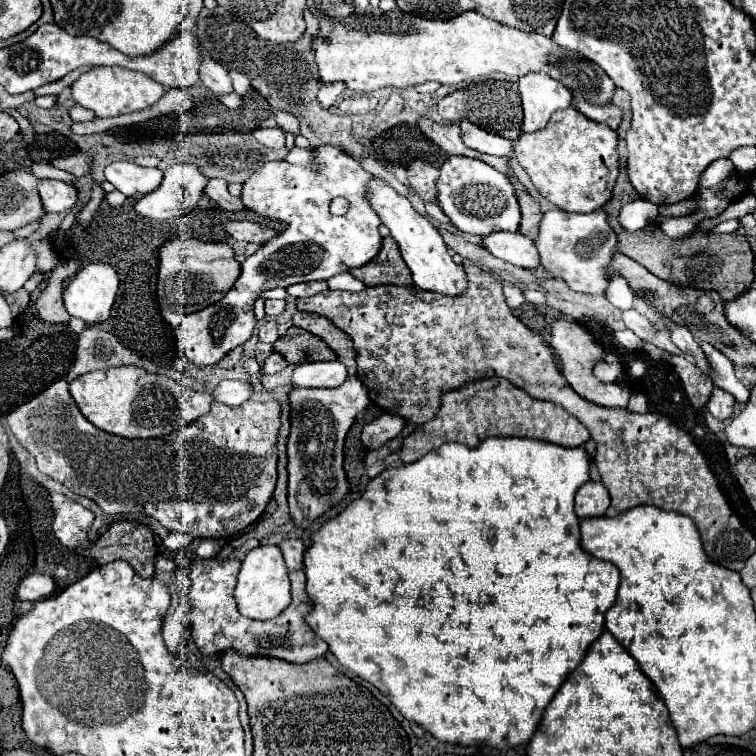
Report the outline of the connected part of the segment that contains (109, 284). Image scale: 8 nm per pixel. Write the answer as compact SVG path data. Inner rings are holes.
M87 264L67 284L63 302L73 318L87 324L109 318L119 288L117 272L111 264Z

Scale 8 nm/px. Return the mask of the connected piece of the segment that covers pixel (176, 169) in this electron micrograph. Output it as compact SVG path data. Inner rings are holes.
M177 164L165 172L161 186L135 204L135 212L151 220L173 220L191 212L203 194L207 178L193 164Z

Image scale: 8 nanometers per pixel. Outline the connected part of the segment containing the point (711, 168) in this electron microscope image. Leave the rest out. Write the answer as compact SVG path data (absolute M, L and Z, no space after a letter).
M729 158L715 160L715 162L711 162L711 164L705 168L705 172L701 174L699 184L701 184L701 186L717 186L719 182L723 182L723 180L731 174L733 168L735 168L735 166L731 164Z

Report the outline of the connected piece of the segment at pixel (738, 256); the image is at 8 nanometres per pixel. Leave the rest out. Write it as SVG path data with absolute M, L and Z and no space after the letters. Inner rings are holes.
M621 164L619 166L619 178L617 178L617 184L613 190L613 198L603 206L603 210L609 214L609 224L613 226L615 234L619 238L619 242L617 242L619 252L633 258L641 266L645 266L657 278L669 280L677 286L689 286L689 288L699 288L699 290L717 290L723 300L733 300L745 288L751 286L751 282L755 280L755 256L753 256L753 250L751 250L745 236L697 232L687 240L673 240L667 234L663 234L663 230L659 228L657 222L651 222L649 226L635 230L635 232L625 230L617 220L619 210L637 198L639 196L629 182L627 168L625 168L625 164ZM685 250L699 250L699 252L687 254Z

